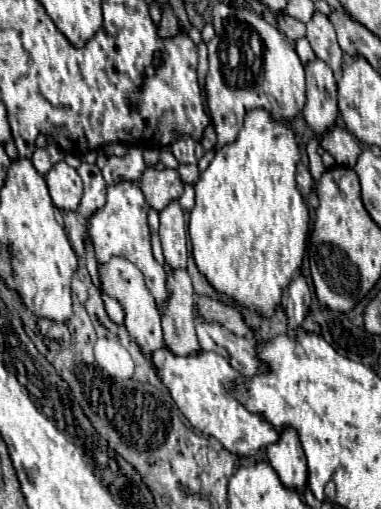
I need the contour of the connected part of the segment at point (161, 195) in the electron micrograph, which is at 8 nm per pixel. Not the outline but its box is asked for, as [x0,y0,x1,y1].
[136,169,182,211]

